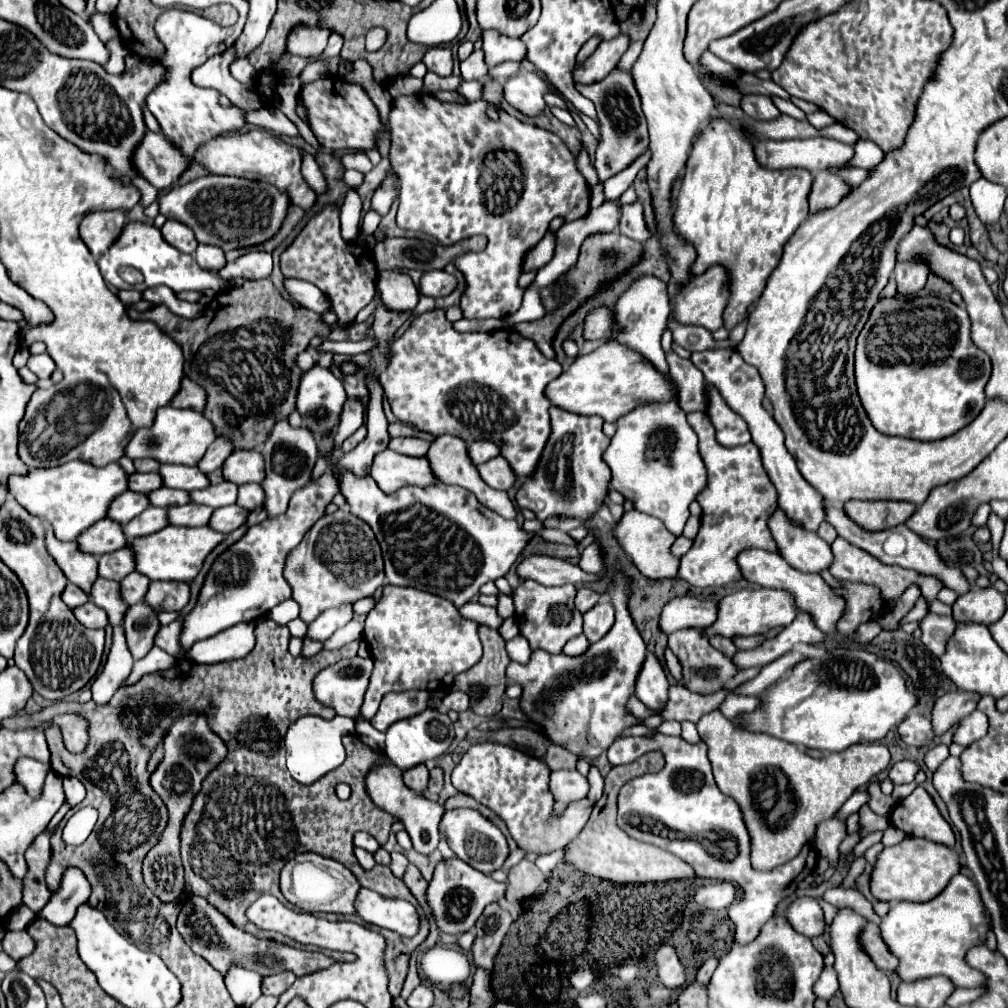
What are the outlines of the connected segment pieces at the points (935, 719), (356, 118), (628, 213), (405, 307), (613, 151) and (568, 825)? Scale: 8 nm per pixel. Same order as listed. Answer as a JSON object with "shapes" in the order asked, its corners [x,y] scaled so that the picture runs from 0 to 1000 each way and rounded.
{"shapes":[[[[940,687],[925,702],[925,724],[927,730],[935,730],[948,716],[958,712],[966,702],[972,690],[964,690],[962,687]]],[[[325,75],[302,83],[296,95],[304,109],[306,125],[325,149],[375,149],[377,135],[387,135],[387,127],[379,121],[373,103],[357,83],[341,81],[337,75]]],[[[635,200],[617,204],[617,214],[615,214],[613,230],[623,234],[623,236],[627,236],[627,238],[633,238],[633,240],[641,240],[647,234],[643,224],[641,224]]],[[[383,268],[375,272],[375,288],[379,290],[379,302],[385,304],[385,308],[393,310],[409,310],[415,302],[415,290],[413,282],[405,272]]],[[[609,67],[603,77],[591,81],[591,83],[571,83],[571,89],[585,97],[593,109],[593,119],[595,119],[595,129],[597,129],[597,139],[591,147],[591,159],[589,167],[593,173],[601,173],[601,177],[613,173],[619,169],[627,159],[631,159],[641,147],[643,147],[643,127],[641,127],[641,117],[635,105],[635,93],[631,89],[631,83],[627,79],[625,69],[615,69]]],[[[468,740],[456,754],[456,758],[448,764],[448,780],[456,786],[456,788],[462,788],[462,790],[468,790],[470,794],[474,794],[476,798],[484,800],[494,812],[500,813],[500,817],[504,819],[510,835],[514,837],[514,841],[522,843],[522,845],[530,845],[530,847],[546,847],[550,843],[556,843],[563,833],[570,831],[575,823],[580,819],[588,803],[588,798],[582,793],[567,796],[560,806],[558,810],[552,810],[550,808],[550,790],[544,782],[544,770],[546,770],[546,764],[544,760],[538,756],[538,754],[532,754],[516,744],[502,744],[502,746],[496,746],[498,750],[490,750],[486,742],[474,742]]]]}

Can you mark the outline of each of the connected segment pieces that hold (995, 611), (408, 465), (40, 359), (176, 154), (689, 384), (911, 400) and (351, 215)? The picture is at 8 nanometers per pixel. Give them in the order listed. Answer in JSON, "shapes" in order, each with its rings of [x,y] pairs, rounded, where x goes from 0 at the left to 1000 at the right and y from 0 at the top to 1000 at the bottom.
{"shapes":[[[[982,581],[980,585],[966,583],[950,591],[950,595],[944,599],[944,605],[946,605],[944,613],[948,617],[968,617],[982,621],[996,609],[998,597],[996,591],[986,581]]],[[[385,444],[371,452],[367,472],[383,490],[393,488],[399,482],[425,482],[433,478],[425,464],[425,456],[401,452]]],[[[44,349],[44,351],[38,351],[38,353],[30,353],[28,365],[30,365],[38,375],[50,375],[50,371],[52,371],[54,365],[56,365],[56,361],[54,361],[54,357]]],[[[149,129],[143,133],[143,139],[137,143],[133,155],[137,171],[155,188],[171,187],[192,161],[194,161],[194,151],[185,153],[165,133],[155,133]]],[[[669,349],[663,351],[665,361],[665,373],[673,387],[675,405],[679,409],[700,409],[702,407],[702,393],[698,391],[698,373],[696,369],[685,359]]],[[[883,294],[883,296],[873,296],[871,302],[865,306],[863,315],[859,319],[859,323],[855,325],[853,333],[851,333],[851,341],[849,341],[849,357],[847,357],[847,369],[849,369],[849,385],[851,385],[851,393],[855,397],[855,403],[863,415],[863,419],[867,421],[867,425],[875,431],[881,433],[897,433],[897,435],[905,435],[905,437],[915,437],[915,438],[925,438],[925,437],[933,437],[933,435],[940,435],[946,429],[954,427],[956,423],[960,423],[976,405],[978,397],[976,397],[976,383],[982,375],[982,355],[972,349],[972,345],[968,345],[968,341],[962,335],[962,313],[958,310],[958,306],[948,304],[942,296],[931,296],[931,294],[907,294],[907,296],[899,296],[899,294]]],[[[345,185],[344,193],[337,208],[338,232],[343,240],[352,239],[357,232],[355,224],[359,209],[359,198],[351,188]]]]}

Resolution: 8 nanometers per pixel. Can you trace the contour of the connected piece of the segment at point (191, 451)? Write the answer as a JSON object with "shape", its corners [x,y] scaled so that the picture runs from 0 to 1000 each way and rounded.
{"shape":[[[163,403],[155,409],[155,415],[149,425],[137,425],[129,438],[123,444],[123,452],[129,456],[137,454],[151,454],[159,460],[183,460],[183,462],[194,462],[198,452],[202,452],[206,440],[214,437],[214,431],[210,429],[210,421],[202,417],[202,413],[194,407],[175,407],[171,403]]]}

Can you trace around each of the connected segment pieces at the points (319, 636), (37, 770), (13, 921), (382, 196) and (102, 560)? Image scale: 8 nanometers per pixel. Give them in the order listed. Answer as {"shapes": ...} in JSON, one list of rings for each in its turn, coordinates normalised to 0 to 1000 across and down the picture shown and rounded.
{"shapes":[[[[345,599],[345,603],[327,603],[327,605],[321,605],[313,615],[310,615],[310,619],[306,619],[304,633],[321,637],[335,623],[345,619],[347,615],[349,615],[349,599]]],[[[22,752],[22,754],[16,754],[16,758],[14,758],[14,770],[16,770],[14,776],[24,780],[28,790],[38,792],[42,788],[42,780],[44,780],[44,772],[46,772],[46,760],[32,754],[32,752]]],[[[22,897],[22,899],[18,899],[16,903],[12,903],[12,905],[8,907],[8,911],[4,913],[4,919],[6,919],[8,923],[22,923],[22,921],[28,921],[34,911],[36,911],[36,907]]],[[[383,179],[383,181],[381,181],[381,185],[379,185],[379,187],[375,187],[375,190],[373,190],[373,192],[371,192],[371,196],[369,196],[369,208],[371,208],[371,210],[375,210],[377,214],[383,214],[391,196],[393,196],[391,183],[389,183],[389,179]]],[[[127,542],[115,548],[97,552],[97,571],[99,573],[119,577],[131,565],[133,565],[133,556],[131,556],[131,546]]]]}

